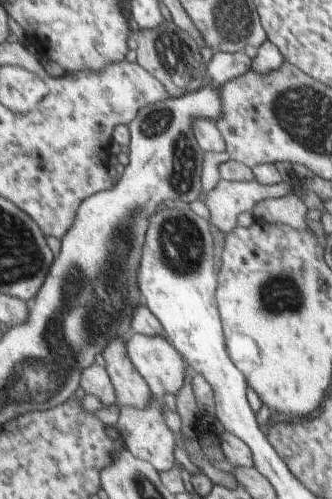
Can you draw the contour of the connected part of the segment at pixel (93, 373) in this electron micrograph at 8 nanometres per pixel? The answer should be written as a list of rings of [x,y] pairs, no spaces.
[[[93,361],[91,366],[81,370],[79,379],[85,395],[95,396],[101,402],[102,408],[116,405],[116,395],[104,367]]]

